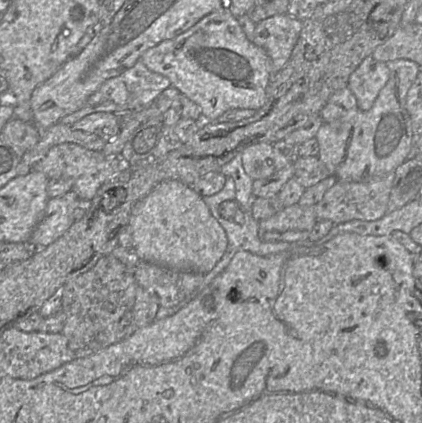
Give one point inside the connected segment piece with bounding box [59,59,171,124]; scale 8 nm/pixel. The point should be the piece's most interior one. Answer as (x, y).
(137, 87)

